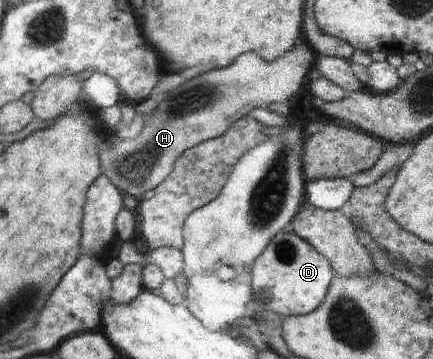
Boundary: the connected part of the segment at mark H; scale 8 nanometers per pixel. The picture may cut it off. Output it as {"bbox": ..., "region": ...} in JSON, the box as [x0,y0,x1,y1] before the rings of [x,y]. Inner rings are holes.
{"bbox":[100,44,316,202],"region":[[[306,44],[292,48],[288,56],[280,56],[280,60],[272,62],[262,60],[256,52],[248,52],[228,68],[216,68],[182,84],[174,92],[167,92],[166,102],[162,104],[166,108],[157,108],[154,116],[143,122],[142,132],[136,134],[136,138],[124,140],[116,137],[116,144],[106,152],[100,152],[104,176],[116,180],[116,188],[120,188],[120,192],[140,202],[148,190],[154,190],[166,176],[170,176],[176,158],[180,158],[188,148],[222,136],[236,120],[241,120],[254,108],[292,102],[315,58],[316,54]]]}

